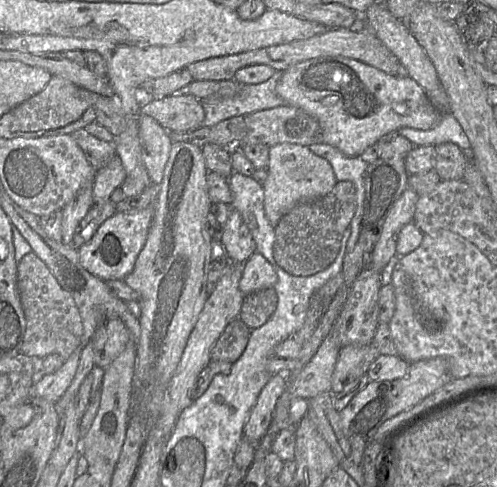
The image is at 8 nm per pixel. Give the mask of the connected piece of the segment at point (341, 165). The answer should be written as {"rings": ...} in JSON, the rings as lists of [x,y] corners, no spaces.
{"rings":[[[313,144],[309,146],[309,149],[312,153],[330,163],[337,181],[350,181],[356,189],[356,211],[351,221],[351,235],[346,245],[346,254],[348,254],[354,249],[359,237],[365,196],[363,175],[368,164],[360,156],[347,156],[328,144]]]}

